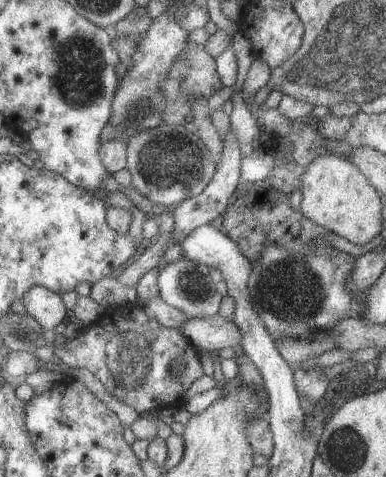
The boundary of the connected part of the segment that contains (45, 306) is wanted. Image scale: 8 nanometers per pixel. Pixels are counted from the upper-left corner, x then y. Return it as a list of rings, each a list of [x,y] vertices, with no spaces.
[[[44,286],[30,289],[22,301],[27,312],[40,323],[44,331],[53,330],[56,325],[66,323],[72,318],[72,314],[62,301],[62,295]]]

